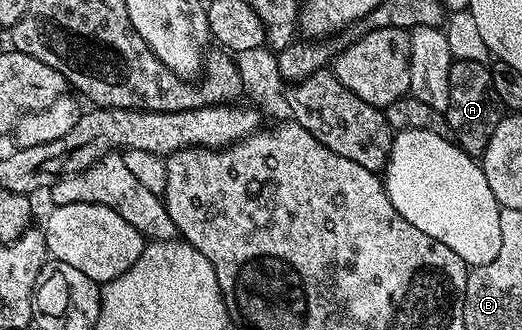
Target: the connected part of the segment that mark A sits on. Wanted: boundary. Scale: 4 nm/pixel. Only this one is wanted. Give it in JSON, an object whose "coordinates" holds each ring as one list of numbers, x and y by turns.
{"coordinates":[[452,60,449,71,449,107,445,112,456,145,466,153,482,155,489,139,493,139,493,131,497,131,497,123,501,123,505,115,497,87,493,87,493,75,484,62]]}

